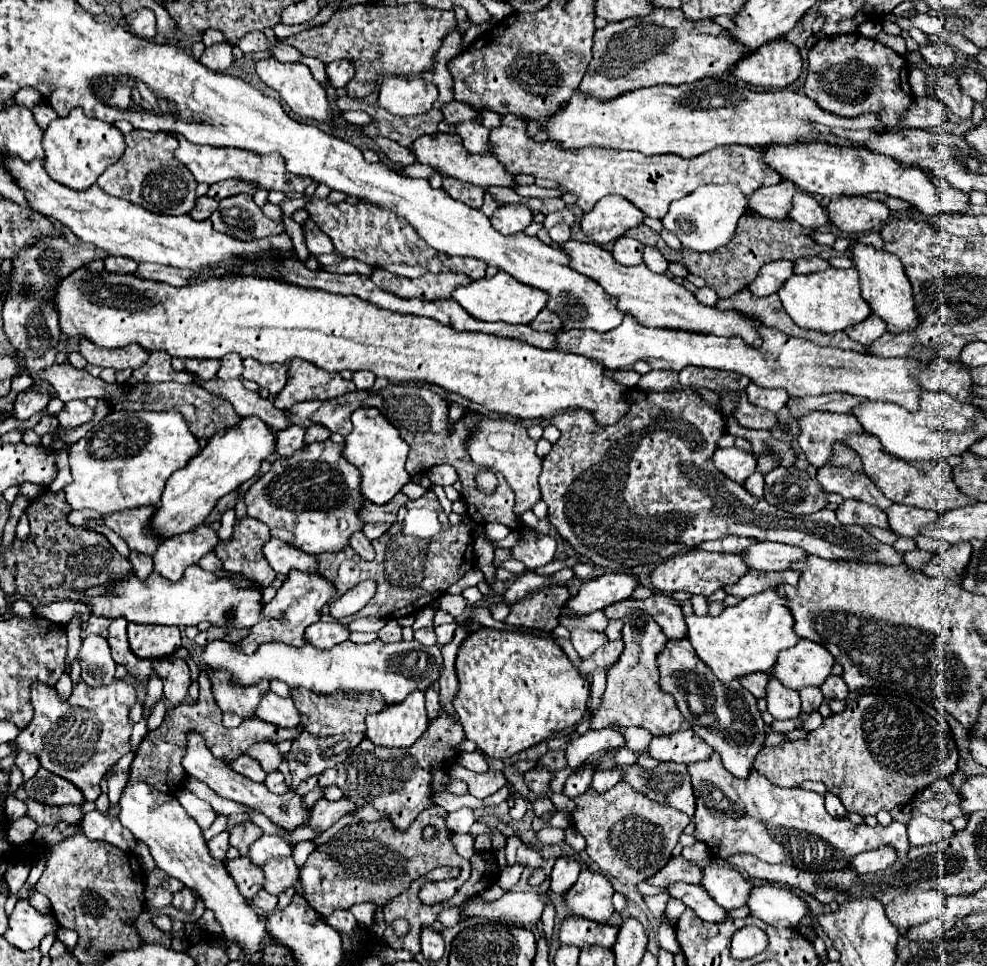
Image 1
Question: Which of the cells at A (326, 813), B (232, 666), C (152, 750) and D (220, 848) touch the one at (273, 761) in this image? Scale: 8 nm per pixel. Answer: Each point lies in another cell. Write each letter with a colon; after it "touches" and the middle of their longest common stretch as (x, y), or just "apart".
A: apart
B: apart
C: touches (259, 742)
D: apart

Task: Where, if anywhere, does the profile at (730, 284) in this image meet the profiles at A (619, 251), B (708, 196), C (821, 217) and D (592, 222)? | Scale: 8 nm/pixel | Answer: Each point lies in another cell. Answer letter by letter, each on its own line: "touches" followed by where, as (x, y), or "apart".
A: touches (633, 238)
B: touches (722, 245)
C: touches (796, 222)
D: touches (633, 228)

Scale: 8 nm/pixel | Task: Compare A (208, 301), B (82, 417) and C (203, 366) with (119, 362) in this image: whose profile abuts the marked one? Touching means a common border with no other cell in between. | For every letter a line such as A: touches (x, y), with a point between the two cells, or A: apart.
A: touches (115, 347)
B: apart
C: apart

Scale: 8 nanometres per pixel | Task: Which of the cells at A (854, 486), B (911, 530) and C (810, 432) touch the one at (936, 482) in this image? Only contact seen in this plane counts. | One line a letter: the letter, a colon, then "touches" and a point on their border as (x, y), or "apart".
A: touches (879, 489)
B: touches (919, 507)
C: touches (851, 434)

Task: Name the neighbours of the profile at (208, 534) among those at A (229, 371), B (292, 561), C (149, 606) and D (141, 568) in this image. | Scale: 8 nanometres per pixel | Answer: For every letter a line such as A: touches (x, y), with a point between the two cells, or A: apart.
A: apart
B: apart
C: touches (174, 580)
D: touches (153, 562)

